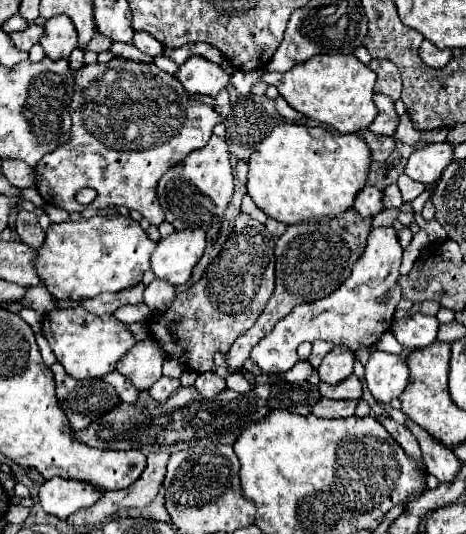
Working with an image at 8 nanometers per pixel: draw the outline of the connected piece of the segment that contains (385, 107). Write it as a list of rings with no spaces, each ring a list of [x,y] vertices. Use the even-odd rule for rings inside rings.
[[[375,94],[373,96],[373,102],[379,110],[377,118],[369,124],[369,130],[373,134],[379,134],[379,136],[393,136],[397,124],[399,124],[399,116],[395,114],[395,108],[393,108],[393,100],[389,96],[383,96],[383,94]]]

